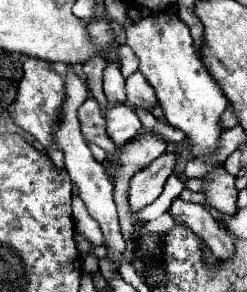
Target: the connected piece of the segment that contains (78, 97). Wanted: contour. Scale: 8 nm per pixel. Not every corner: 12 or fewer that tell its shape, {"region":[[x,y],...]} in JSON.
{"region":[[67,67],[57,145],[119,271],[125,241],[113,183],[79,131],[87,83]]}

